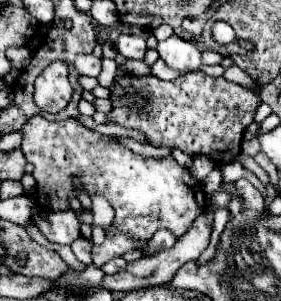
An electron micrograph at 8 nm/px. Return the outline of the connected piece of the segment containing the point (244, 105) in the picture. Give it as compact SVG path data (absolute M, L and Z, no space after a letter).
M189 72L171 82L155 76L119 76L111 86L113 110L109 122L141 130L151 146L175 146L189 156L205 154L217 164L233 162L241 152L245 128L253 122L261 98L225 78L211 78L203 72Z

